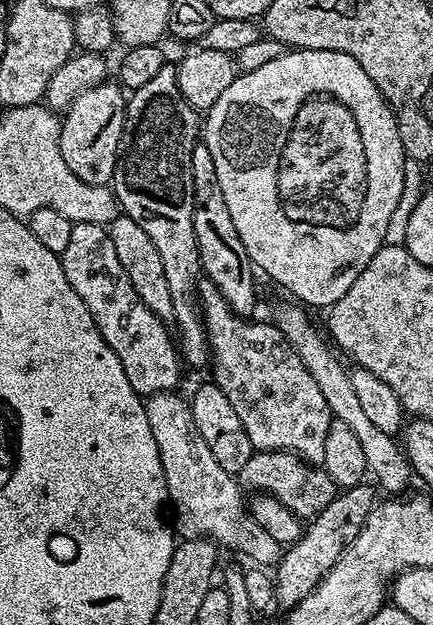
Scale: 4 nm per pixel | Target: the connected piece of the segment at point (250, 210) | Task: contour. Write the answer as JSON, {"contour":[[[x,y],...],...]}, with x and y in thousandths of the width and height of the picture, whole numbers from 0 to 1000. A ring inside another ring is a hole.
{"contour":[[[686,77],[681,80],[658,80],[651,93],[633,93],[633,99],[612,99],[596,112],[577,112],[575,115],[554,115],[540,131],[531,131],[531,138],[522,138],[522,144],[513,144],[513,150],[503,150],[503,163],[494,163],[490,173],[478,174],[473,189],[467,192],[467,229],[476,234],[476,240],[485,240],[487,250],[494,251],[494,272],[503,272],[503,298],[513,298],[513,310],[522,315],[522,336],[531,336],[531,350],[540,354],[540,368],[550,368],[550,381],[554,394],[564,405],[582,414],[584,424],[594,430],[600,429],[640,454],[647,461],[658,461],[674,474],[686,474],[691,485],[702,490],[723,486],[730,493],[764,494],[769,486],[781,483],[781,477],[790,477],[790,470],[799,470],[799,464],[808,464],[808,458],[818,458],[818,445],[827,445],[827,438],[836,438],[836,432],[845,432],[845,426],[855,426],[855,413],[864,413],[864,406],[873,406],[873,400],[887,395],[891,381],[891,360],[901,357],[901,349],[910,342],[910,330],[919,330],[919,317],[928,317],[928,285],[933,283],[935,246],[928,234],[928,221],[919,214],[919,202],[915,200],[915,182],[905,171],[889,160],[887,152],[873,144],[873,138],[864,138],[864,131],[855,125],[855,118],[845,118],[845,112],[836,112],[836,106],[827,106],[827,99],[818,99],[818,93],[808,93],[808,86],[790,86],[771,80],[707,80],[704,77]]]}

